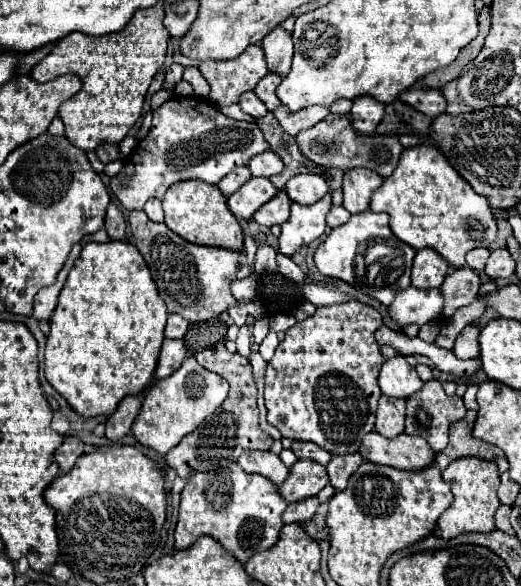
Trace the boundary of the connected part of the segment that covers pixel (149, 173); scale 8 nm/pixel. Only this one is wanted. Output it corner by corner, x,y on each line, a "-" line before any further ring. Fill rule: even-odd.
172,97
160,109
154,111
154,119
152,119
152,127
150,127
148,135
136,145
136,149
126,159
120,173
110,179
110,187
124,209
136,211
136,209
144,209
144,203
152,197
162,201
166,189
172,183
180,183
180,181
188,181
188,179
200,179
200,181
216,185
234,167
246,165
254,155
258,155
262,151
268,151
268,143
266,143
266,139
264,139
264,135
262,135
262,131
258,129
256,123
236,121
236,119
222,115
220,111
216,111
212,107
210,99

